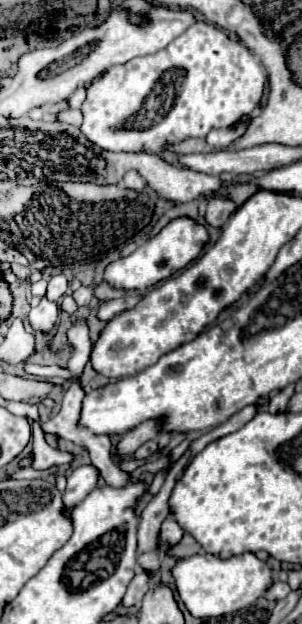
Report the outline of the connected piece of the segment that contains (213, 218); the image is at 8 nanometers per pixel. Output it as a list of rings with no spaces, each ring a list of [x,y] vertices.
[[[215,196],[215,198],[209,200],[205,218],[207,218],[207,222],[211,226],[223,226],[235,210],[237,210],[237,204],[231,198],[227,198],[227,196]]]

